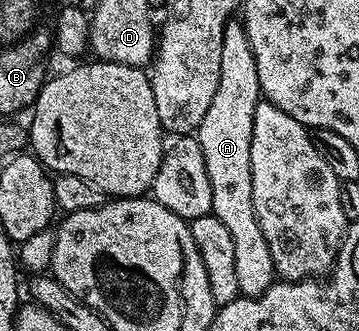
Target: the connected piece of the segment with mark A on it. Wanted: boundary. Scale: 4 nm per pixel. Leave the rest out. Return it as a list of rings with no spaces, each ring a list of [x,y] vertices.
[[[231,22],[224,30],[221,51],[220,82],[212,104],[200,122],[196,135],[200,150],[204,150],[204,166],[208,166],[208,182],[212,182],[212,215],[220,218],[232,234],[232,247],[236,253],[236,279],[244,296],[262,296],[276,283],[276,273],[268,241],[256,218],[252,198],[252,118],[260,99],[256,58],[248,42],[246,27]]]

